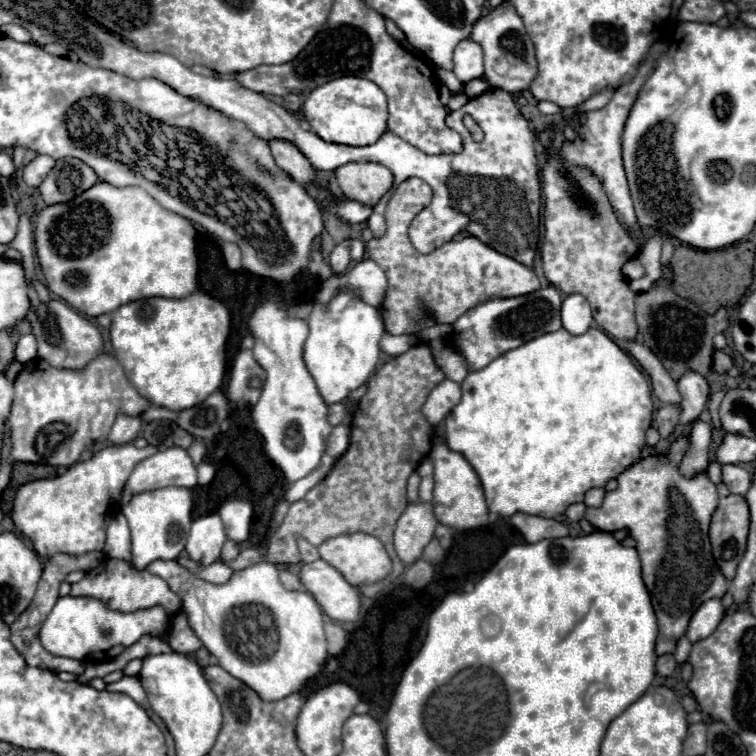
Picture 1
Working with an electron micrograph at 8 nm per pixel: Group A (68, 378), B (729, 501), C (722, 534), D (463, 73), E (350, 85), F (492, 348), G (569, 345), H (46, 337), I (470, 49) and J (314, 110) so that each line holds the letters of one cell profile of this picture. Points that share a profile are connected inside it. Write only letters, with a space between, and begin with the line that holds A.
A
B C
D I
E J
F
G
H

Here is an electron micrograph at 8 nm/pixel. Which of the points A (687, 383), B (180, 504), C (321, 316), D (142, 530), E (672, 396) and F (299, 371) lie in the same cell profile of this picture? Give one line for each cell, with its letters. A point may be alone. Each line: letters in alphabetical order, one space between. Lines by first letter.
A
B D
C
E
F

